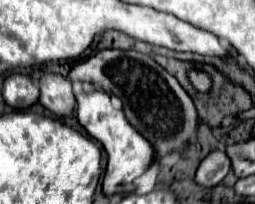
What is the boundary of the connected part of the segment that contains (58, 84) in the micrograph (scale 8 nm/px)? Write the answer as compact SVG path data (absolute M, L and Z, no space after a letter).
M43 74L39 80L39 102L55 116L67 116L75 110L71 82L61 74Z

